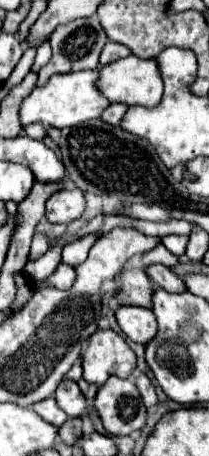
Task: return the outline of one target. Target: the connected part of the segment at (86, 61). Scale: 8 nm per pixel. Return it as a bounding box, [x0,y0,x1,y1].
[38,17,108,85]

